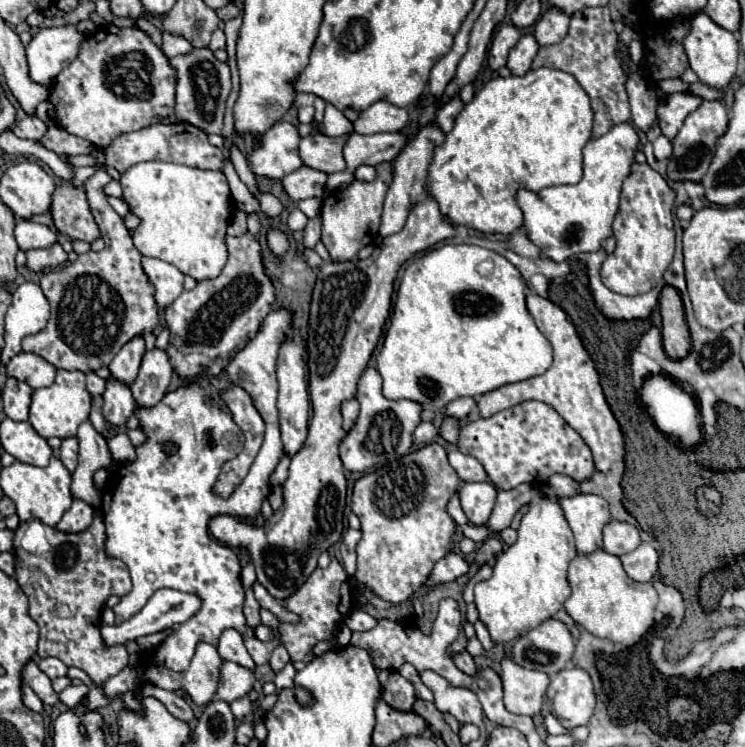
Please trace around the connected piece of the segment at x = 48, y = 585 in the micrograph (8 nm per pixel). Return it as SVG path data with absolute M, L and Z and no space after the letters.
M97 509L89 529L81 533L61 533L47 527L51 551L45 559L17 559L15 579L29 599L29 615L39 625L39 657L57 657L67 667L83 669L95 687L87 693L85 709L101 709L111 705L111 697L105 695L103 685L107 679L127 667L129 655L123 645L107 647L99 627L101 611L111 595L125 595L131 589L131 577L123 561L105 553L105 525L103 515Z

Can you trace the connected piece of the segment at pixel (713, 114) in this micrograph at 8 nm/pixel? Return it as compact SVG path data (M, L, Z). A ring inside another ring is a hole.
M703 101L697 111L689 113L683 127L671 141L673 155L669 157L669 165L667 165L667 179L701 183L713 161L713 153L717 151L717 137L721 137L721 133L725 133L727 125L729 125L729 115L721 101Z

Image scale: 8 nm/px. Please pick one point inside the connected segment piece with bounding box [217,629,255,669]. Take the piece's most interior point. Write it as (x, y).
(231, 648)

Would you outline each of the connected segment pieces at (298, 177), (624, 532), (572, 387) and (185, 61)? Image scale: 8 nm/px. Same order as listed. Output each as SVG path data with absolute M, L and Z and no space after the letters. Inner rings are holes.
M299 167L297 171L285 175L281 179L285 193L293 201L301 201L307 197L323 197L327 175L309 167Z
M611 519L603 529L603 549L613 555L623 555L633 551L641 543L639 529L625 521Z
M527 293L527 309L529 309L531 317L535 319L539 331L547 337L547 341L553 347L553 365L539 377L503 385L495 391L481 395L479 397L481 417L491 417L493 413L515 407L517 403L523 403L529 399L543 401L543 403L551 405L575 431L579 431L579 435L585 439L585 443L593 451L595 467L599 471L609 471L611 463L623 459L623 455L625 455L623 433L603 397L603 391L599 385L599 375L595 371L595 365L593 365L589 353L581 345L581 339L579 339L573 323L567 319L565 311L559 305L555 305L553 301L549 301L545 297L539 297L537 293Z
M193 49L189 55L181 55L171 59L171 65L177 69L177 103L175 115L205 131L205 133L223 133L223 113L225 113L225 99L231 91L231 73L227 63L215 59L211 49Z

